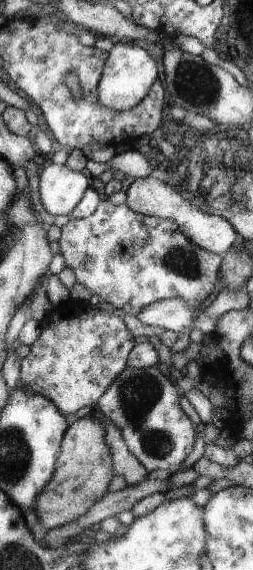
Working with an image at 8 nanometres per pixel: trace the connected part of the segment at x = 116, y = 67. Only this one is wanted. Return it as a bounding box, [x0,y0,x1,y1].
[98,41,159,112]

